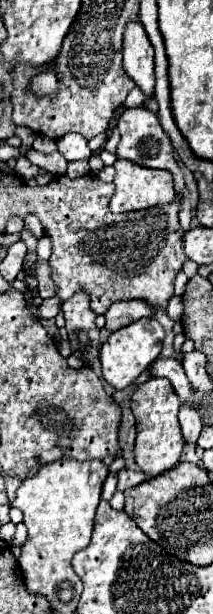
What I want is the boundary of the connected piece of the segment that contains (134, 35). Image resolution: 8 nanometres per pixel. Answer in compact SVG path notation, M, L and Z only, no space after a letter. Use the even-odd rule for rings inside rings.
M131 20L125 24L123 36L123 68L135 80L135 84L145 92L145 96L153 96L155 74L153 74L153 46L143 30L141 20Z

